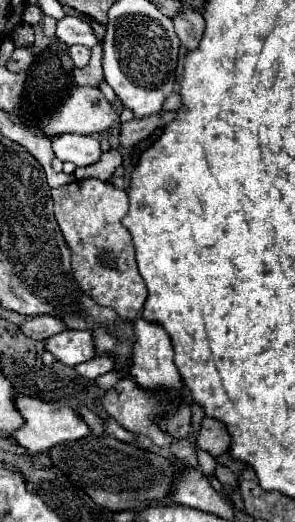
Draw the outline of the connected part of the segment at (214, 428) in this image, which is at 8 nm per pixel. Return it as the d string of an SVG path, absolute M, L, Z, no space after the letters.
M203 418L201 428L197 432L197 448L209 452L211 456L219 456L229 450L231 436L227 434L225 426L213 418Z

